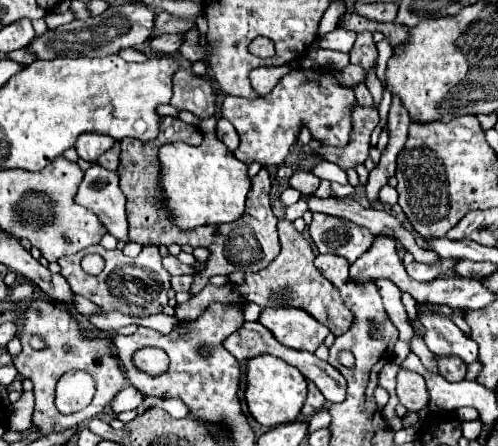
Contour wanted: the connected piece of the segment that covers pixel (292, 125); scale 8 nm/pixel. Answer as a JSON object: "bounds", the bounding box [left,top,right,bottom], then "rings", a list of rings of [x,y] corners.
{"bounds":[222,69,356,167],"rings":[[[298,69],[298,71],[292,71],[288,75],[284,75],[280,79],[280,83],[272,89],[272,93],[268,93],[266,97],[262,99],[242,99],[242,97],[226,97],[224,103],[222,103],[222,117],[228,119],[234,129],[238,131],[240,135],[240,145],[238,149],[234,151],[236,159],[240,159],[242,163],[250,165],[252,161],[258,161],[260,165],[264,167],[270,167],[270,165],[282,165],[292,143],[296,141],[298,133],[300,133],[300,127],[306,125],[312,133],[314,139],[318,139],[322,145],[332,145],[332,147],[344,147],[348,143],[348,137],[350,137],[350,131],[352,131],[352,119],[350,119],[350,107],[356,105],[356,97],[354,97],[354,91],[350,87],[342,87],[334,81],[334,77],[330,73],[322,73],[326,69],[318,69],[318,71],[304,71],[304,69]]]}

